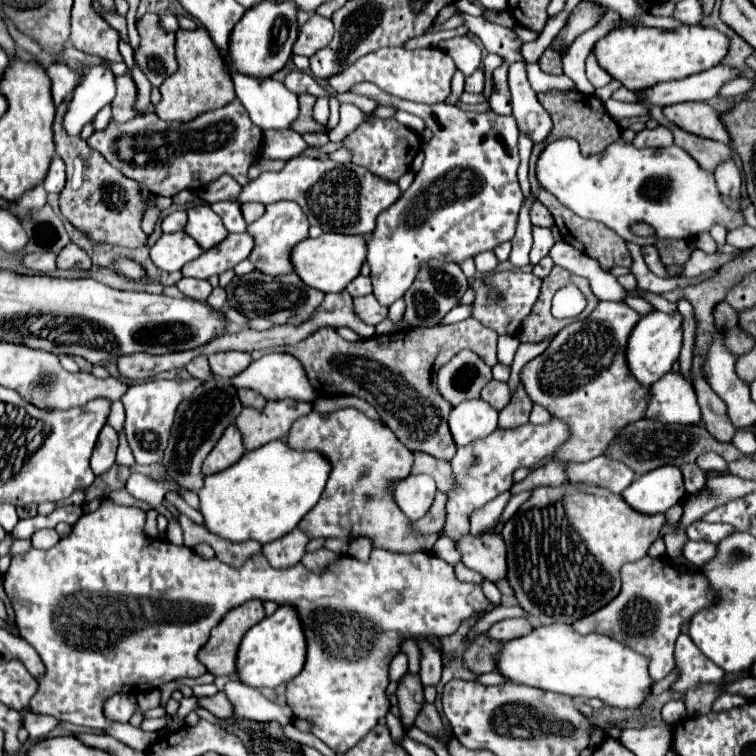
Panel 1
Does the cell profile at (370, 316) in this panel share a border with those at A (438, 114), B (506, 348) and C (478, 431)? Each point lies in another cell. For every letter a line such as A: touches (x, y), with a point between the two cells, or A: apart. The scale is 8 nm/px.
A: touches (378, 302)
B: apart
C: apart

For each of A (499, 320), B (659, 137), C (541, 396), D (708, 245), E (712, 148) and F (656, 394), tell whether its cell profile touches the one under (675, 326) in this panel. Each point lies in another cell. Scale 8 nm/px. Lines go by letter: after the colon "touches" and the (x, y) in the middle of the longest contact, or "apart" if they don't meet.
A: apart
B: apart
C: touches (626, 358)
D: apart
E: apart
F: touches (659, 378)

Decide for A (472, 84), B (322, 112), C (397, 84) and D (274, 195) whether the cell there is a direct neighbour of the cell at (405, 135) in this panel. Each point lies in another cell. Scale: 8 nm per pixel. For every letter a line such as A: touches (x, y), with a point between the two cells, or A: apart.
A: apart
B: apart
C: apart
D: touches (373, 174)

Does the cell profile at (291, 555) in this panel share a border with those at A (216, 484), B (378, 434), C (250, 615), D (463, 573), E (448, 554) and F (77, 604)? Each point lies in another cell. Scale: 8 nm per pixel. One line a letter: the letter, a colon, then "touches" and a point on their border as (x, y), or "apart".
A: touches (281, 537)
B: touches (305, 531)
C: apart
D: apart
E: apart
F: touches (277, 567)

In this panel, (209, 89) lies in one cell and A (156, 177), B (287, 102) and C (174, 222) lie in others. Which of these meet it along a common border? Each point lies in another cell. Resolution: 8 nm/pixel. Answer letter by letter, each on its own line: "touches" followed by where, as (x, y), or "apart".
A: touches (195, 117)
B: touches (232, 84)
C: apart

